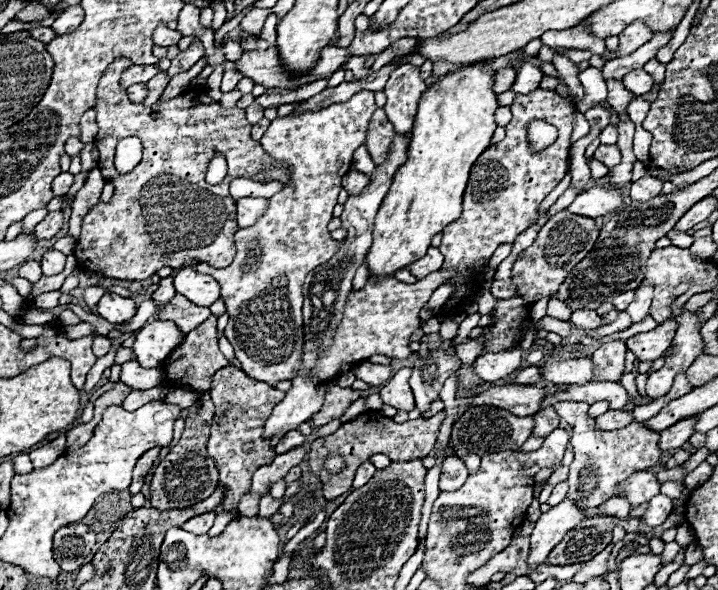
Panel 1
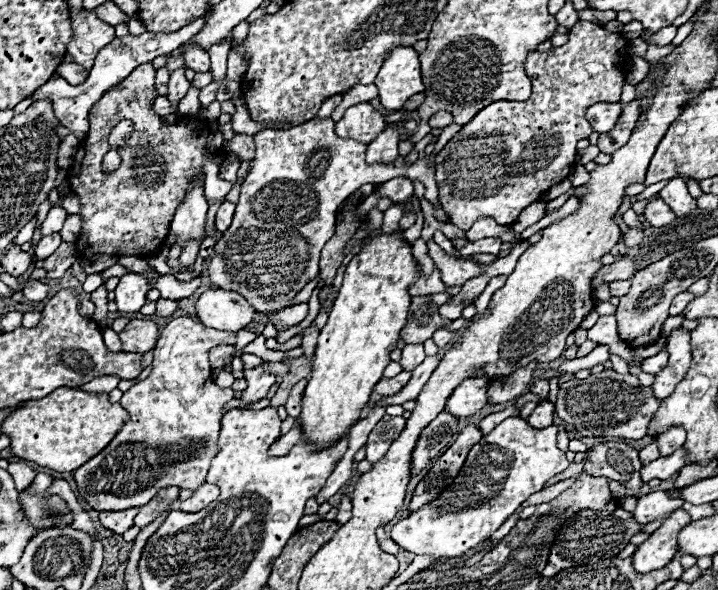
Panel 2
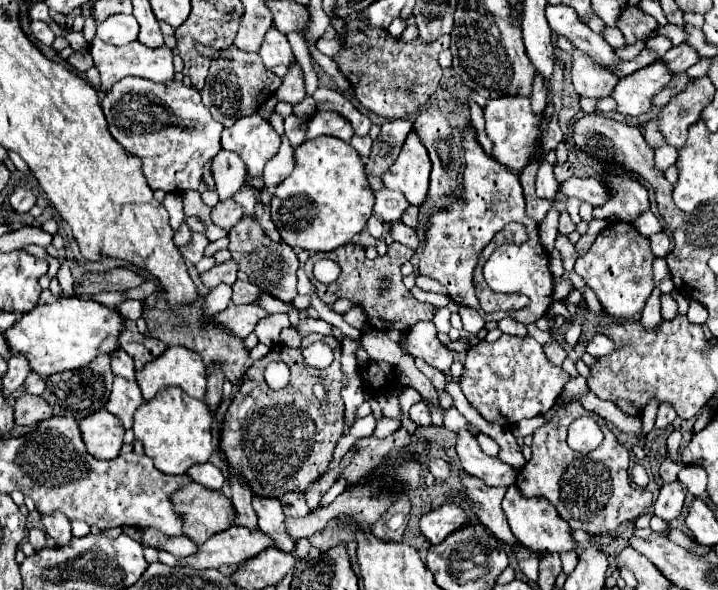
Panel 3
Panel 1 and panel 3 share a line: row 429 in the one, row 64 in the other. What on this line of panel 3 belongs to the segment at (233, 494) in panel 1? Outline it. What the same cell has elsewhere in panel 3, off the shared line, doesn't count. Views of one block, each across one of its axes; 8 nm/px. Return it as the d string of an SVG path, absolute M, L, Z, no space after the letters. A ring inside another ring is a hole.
M230 46L220 54L218 60L212 60L206 84L200 94L202 94L202 102L210 108L214 120L218 120L222 126L230 126L238 118L254 114L264 104L266 90L270 98L274 96L280 84L282 84L282 78L278 78L272 70L262 66L260 54L248 54L238 50L236 46Z

